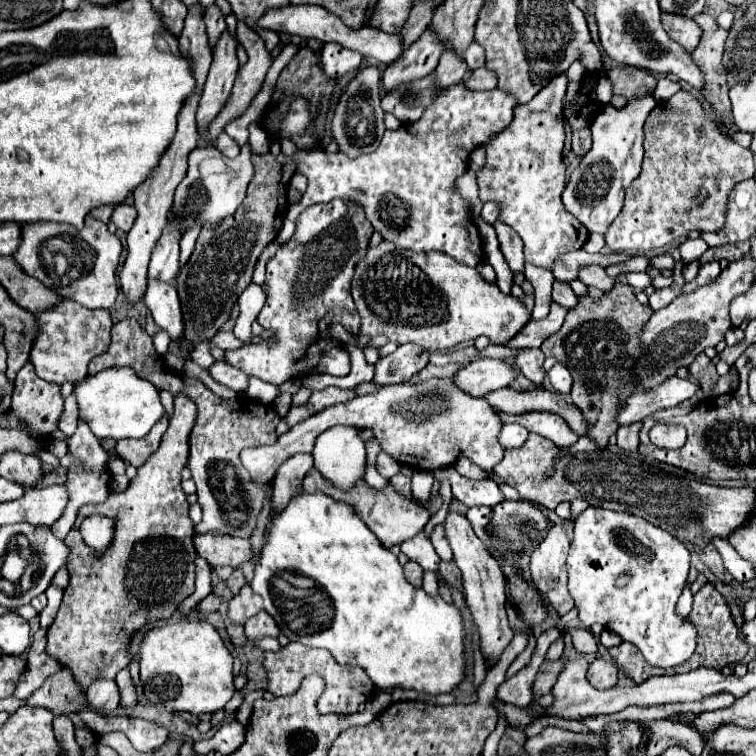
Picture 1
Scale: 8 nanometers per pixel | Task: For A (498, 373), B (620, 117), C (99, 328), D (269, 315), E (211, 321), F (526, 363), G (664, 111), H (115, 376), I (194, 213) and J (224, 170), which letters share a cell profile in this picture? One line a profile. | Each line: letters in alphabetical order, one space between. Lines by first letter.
A
B
C
D
E
F
G
H
I J

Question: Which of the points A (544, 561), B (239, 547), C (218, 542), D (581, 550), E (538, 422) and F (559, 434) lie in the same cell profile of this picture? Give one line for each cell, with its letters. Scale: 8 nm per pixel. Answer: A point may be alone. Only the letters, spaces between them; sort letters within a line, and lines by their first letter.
A
B C
D
E F

